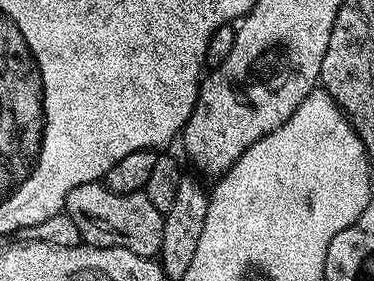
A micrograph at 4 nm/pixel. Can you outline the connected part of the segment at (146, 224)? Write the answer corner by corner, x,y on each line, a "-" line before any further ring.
102,181
81,184
69,192
63,210
77,224
84,243
89,246
108,246
109,248
129,248
137,256
155,258
161,248
163,215
153,208
143,192
137,194
118,194

